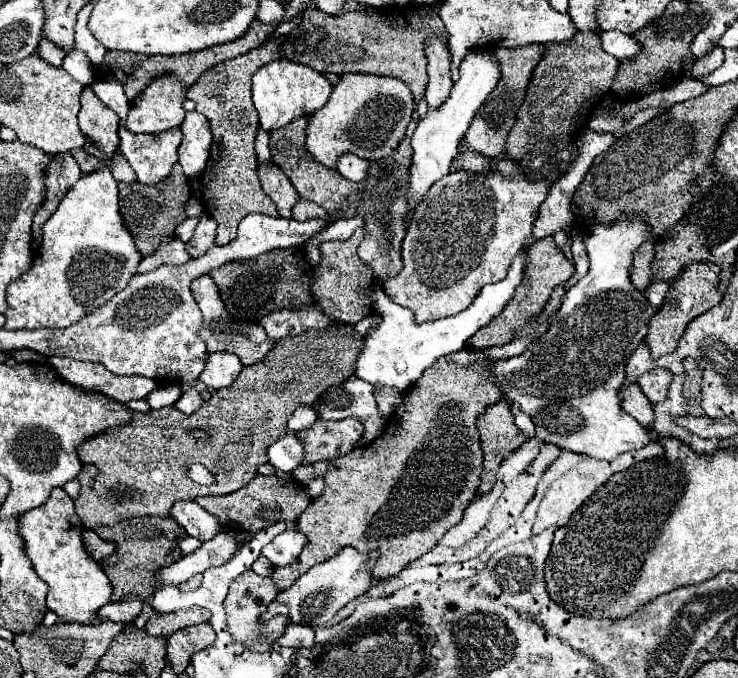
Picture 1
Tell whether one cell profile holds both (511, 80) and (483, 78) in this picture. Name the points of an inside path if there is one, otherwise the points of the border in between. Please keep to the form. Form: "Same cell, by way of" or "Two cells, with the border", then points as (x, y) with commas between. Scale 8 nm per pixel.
Two cells, with the border (463, 141), (464, 134), (468, 131), (479, 107), (483, 106), (486, 98), (492, 94), (501, 78), (499, 62), (491, 55), (491, 49)

